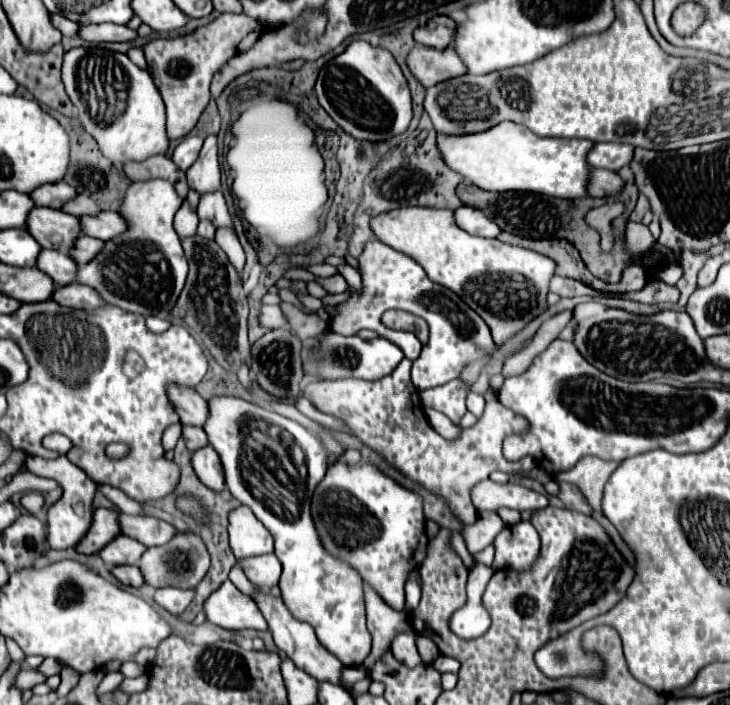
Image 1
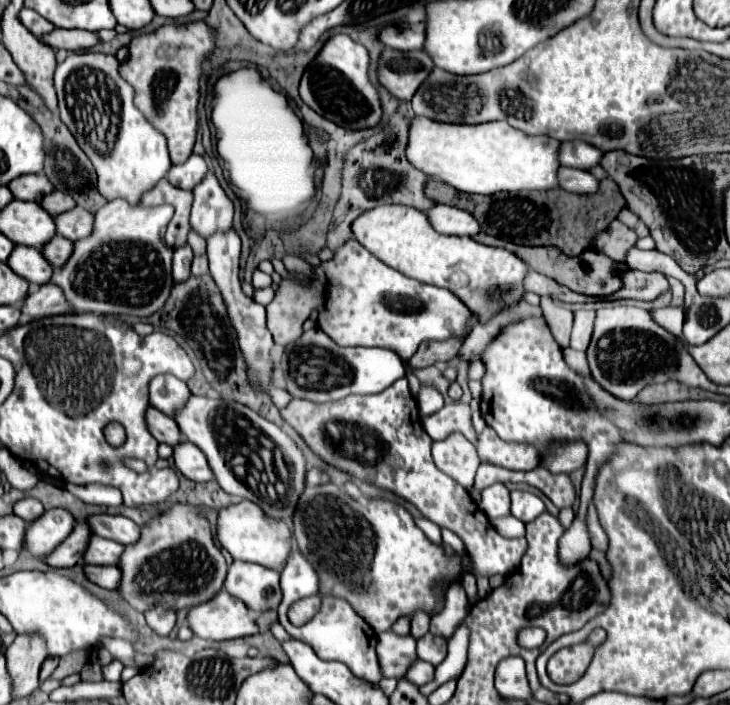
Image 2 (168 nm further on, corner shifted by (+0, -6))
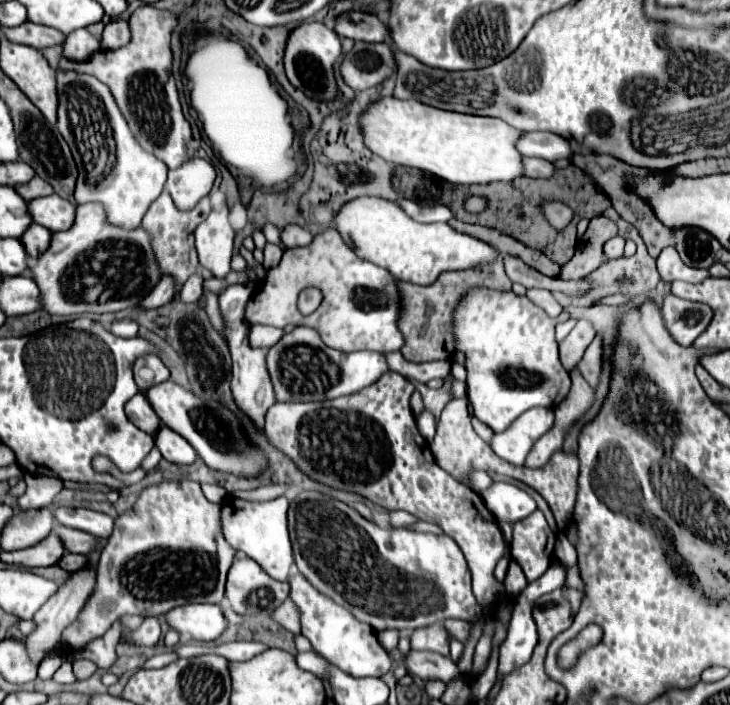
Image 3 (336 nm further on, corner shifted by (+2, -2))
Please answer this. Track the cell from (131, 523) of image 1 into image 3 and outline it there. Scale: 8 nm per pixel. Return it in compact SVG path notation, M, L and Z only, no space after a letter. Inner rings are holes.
M58 507L58 509L54 509L54 519L56 519L56 523L60 523L64 527L80 529L80 531L86 531L86 533L100 537L100 539L108 539L114 529L112 517L108 517L104 513L90 511L90 509Z

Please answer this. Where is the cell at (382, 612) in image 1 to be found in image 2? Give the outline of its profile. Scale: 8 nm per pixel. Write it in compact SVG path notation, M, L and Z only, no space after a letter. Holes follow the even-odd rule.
M392 629L378 633L378 663L384 677L402 677L408 665L416 659L416 643L412 635L398 635Z

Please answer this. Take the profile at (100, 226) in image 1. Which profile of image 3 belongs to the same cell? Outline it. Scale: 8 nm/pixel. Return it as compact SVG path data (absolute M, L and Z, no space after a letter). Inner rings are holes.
M58 195L32 199L28 207L30 207L30 217L34 219L34 223L50 231L66 231L74 223L76 207L72 203L66 203L66 199Z

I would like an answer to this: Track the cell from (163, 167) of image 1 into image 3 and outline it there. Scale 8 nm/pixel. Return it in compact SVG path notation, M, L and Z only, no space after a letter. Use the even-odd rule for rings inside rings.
M164 191L150 205L148 213L142 219L144 231L148 231L148 235L152 235L150 243L154 243L154 255L158 257L158 271L162 271L162 275L170 275L174 279L174 283L178 283L178 291L174 291L174 299L180 297L180 289L186 283L186 279L196 273L198 257L196 257L196 249L194 249L194 227L198 227L198 223L202 223L208 213L210 213L208 197L204 197L202 203L198 203L192 211L184 213L174 207L174 201Z

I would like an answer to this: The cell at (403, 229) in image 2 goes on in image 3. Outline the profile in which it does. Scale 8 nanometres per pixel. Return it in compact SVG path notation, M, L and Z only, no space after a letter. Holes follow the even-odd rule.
M380 197L352 199L338 211L334 225L348 247L366 261L372 261L390 271L400 281L430 285L442 271L456 271L494 261L498 251L470 235L454 231L448 223L418 223L410 219L394 201Z

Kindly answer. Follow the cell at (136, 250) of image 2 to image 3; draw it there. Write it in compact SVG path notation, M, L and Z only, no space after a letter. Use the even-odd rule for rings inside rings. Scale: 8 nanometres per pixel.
M84 203L84 205L76 205L76 219L74 219L74 227L70 227L70 231L56 231L52 233L50 239L50 247L36 259L36 265L30 267L32 279L34 283L38 283L38 289L42 291L42 309L50 315L82 315L82 313L106 313L106 311L122 311L128 307L138 305L148 293L150 289L154 289L154 285L160 281L160 273L158 273L158 265L150 247L150 235L144 229L134 229L134 231L126 231L120 227L110 227L106 223L106 215L100 203Z

